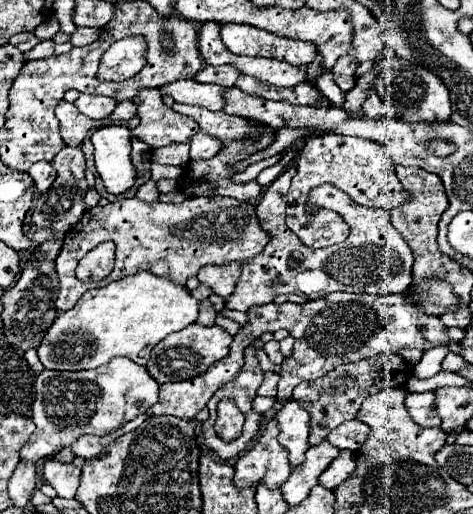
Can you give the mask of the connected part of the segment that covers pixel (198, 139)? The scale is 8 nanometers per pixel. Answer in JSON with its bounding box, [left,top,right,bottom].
[190,130,222,160]

